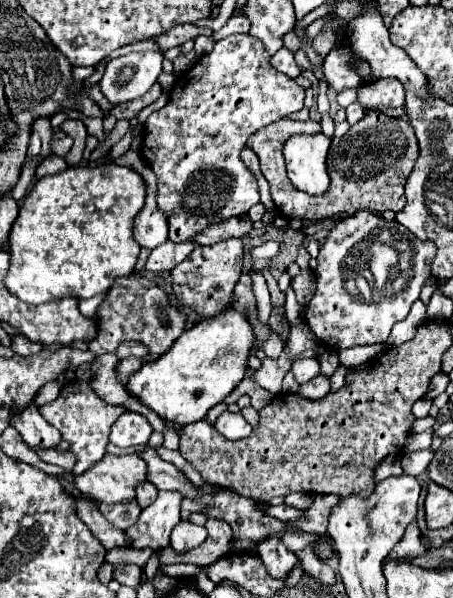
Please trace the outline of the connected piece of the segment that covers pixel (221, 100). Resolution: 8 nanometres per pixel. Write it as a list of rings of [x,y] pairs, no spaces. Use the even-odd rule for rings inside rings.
[[[228,36],[178,76],[166,106],[144,122],[142,154],[158,176],[156,200],[166,214],[172,242],[192,242],[214,222],[246,214],[260,202],[256,178],[240,160],[240,152],[254,132],[304,108],[304,88],[274,70],[268,60],[258,38]]]

